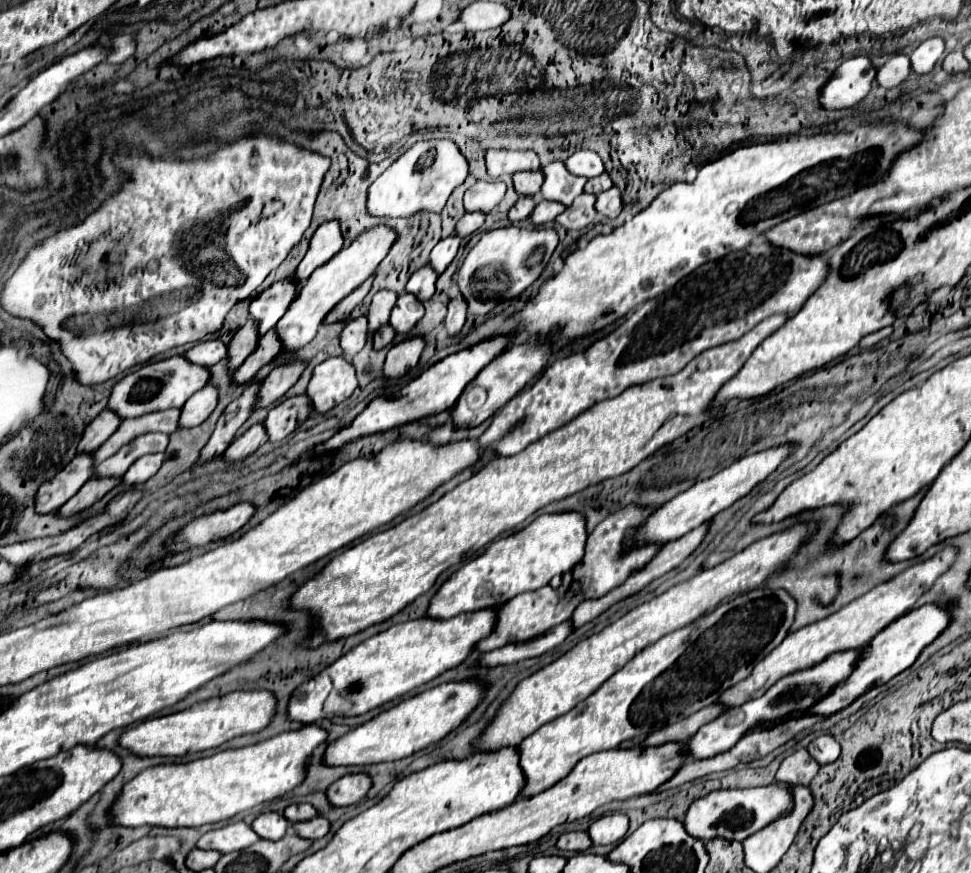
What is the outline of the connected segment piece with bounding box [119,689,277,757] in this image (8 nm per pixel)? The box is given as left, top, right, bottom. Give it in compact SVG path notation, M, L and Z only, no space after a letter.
M233 691L221 697L213 697L201 703L195 703L189 709L155 717L149 721L139 723L137 727L125 729L119 743L131 749L139 757L153 757L153 755L187 755L195 751L205 751L211 747L219 747L225 741L249 735L265 729L277 709L277 697L271 691Z

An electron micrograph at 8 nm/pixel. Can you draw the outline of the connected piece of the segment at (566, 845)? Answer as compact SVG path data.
M563 833L557 839L557 847L561 851L585 851L591 847L591 839L587 833Z

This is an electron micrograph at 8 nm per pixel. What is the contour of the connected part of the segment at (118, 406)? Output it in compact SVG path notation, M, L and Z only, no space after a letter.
M169 357L157 363L143 365L139 371L129 373L119 383L115 383L107 409L117 413L121 419L133 419L133 417L141 417L145 413L153 413L169 407L183 407L183 403L195 391L205 387L207 379L209 379L207 367L193 365L185 357Z

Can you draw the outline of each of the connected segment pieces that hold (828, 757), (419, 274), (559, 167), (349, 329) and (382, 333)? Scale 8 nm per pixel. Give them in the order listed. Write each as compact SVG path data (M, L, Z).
M821 735L807 745L807 751L819 765L827 765L839 757L839 743L831 735Z
M425 265L411 275L407 283L407 291L413 293L419 301L427 301L435 293L435 281L437 281L437 273L429 265Z
M555 161L543 167L543 187L541 187L541 195L547 201L559 201L563 205L571 205L575 197L579 197L583 193L583 185L587 183L585 177L577 177L571 175L565 169L563 161Z
M361 315L357 319L351 319L341 331L343 359L351 363L353 357L363 349L365 341L367 341L367 317Z
M383 325L379 331L375 331L375 335L373 335L373 347L375 349L383 349L383 347L387 347L391 341L393 341L393 337L395 337L395 331L389 327L389 325Z

